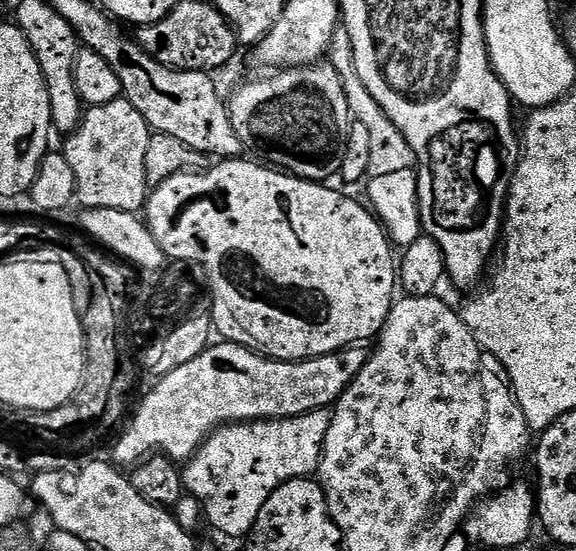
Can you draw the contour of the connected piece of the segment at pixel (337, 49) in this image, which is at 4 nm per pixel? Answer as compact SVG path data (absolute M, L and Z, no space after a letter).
M342 26L336 28L332 37L328 60L338 72L341 80L343 80L343 87L346 88L347 103L350 104L353 119L366 124L366 128L369 129L370 155L369 167L367 168L369 177L386 176L388 173L411 169L415 165L413 148L408 139L402 135L402 132L398 130L390 117L386 115L385 110L374 100L364 83L362 83L354 64L353 45L350 43L349 32Z

